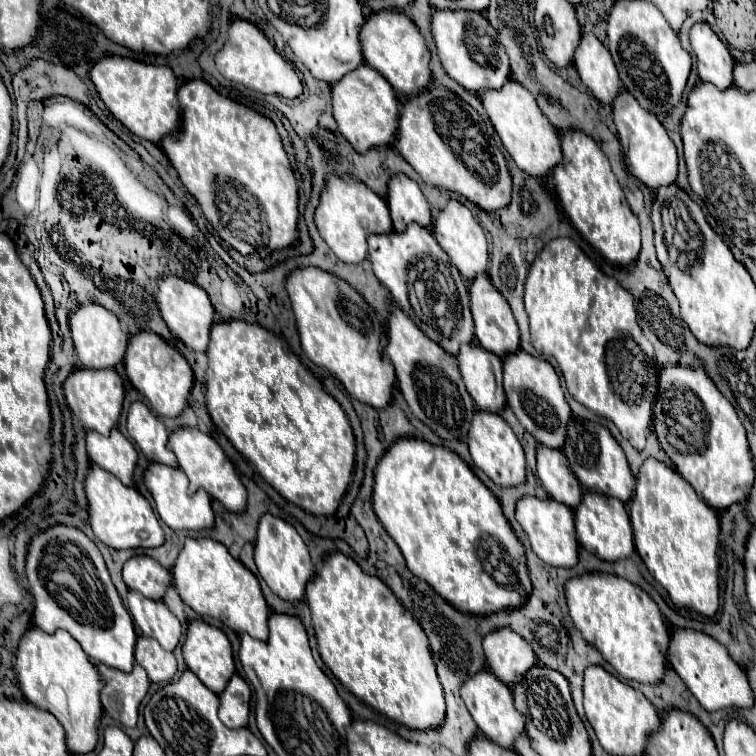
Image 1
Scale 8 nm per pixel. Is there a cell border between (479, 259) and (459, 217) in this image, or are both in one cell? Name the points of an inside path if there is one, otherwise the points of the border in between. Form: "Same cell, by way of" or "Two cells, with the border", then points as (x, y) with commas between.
Same cell, by way of (462, 238)

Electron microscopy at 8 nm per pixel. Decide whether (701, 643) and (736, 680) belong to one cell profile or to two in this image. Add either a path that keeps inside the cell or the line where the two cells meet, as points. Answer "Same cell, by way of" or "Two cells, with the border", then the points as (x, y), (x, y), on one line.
Same cell, by way of (715, 652)

